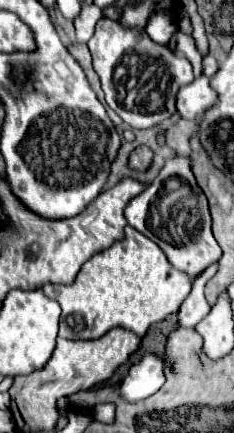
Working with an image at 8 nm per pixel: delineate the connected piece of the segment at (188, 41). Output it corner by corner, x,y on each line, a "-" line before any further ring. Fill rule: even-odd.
176,31
174,37
176,37
176,47
178,47
178,51
192,63
194,75
200,77
200,75
202,75
202,73
200,73
200,69
202,69
202,53
198,51
194,37
192,37
192,35
186,35
186,33
182,33
182,31

